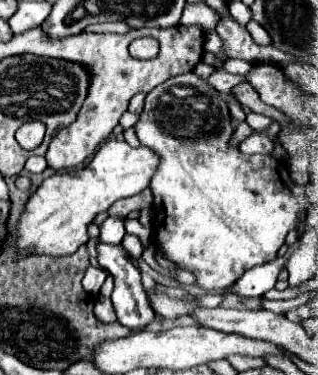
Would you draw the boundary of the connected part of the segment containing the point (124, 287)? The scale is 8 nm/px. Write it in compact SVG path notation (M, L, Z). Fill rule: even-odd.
M98 242L96 250L98 250L98 264L102 268L108 268L108 272L114 276L112 304L114 304L118 322L132 328L132 330L142 330L154 318L154 312L152 312L150 302L148 302L148 298L144 294L144 288L142 288L142 282L140 282L140 270L132 264L132 258L130 258L130 254L126 252L126 248L122 244Z

